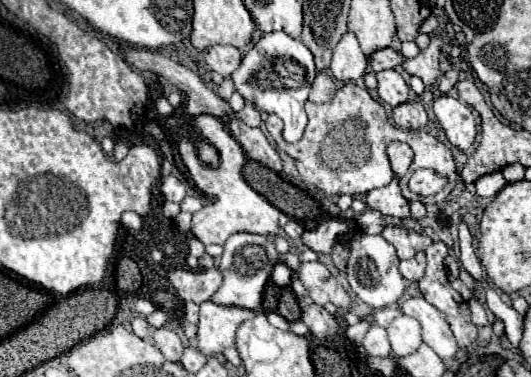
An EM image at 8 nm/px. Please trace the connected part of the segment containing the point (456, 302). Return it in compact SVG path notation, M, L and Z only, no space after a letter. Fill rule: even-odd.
M432 243L426 249L428 265L426 275L420 279L418 289L422 291L424 299L432 303L448 321L456 341L460 347L468 347L476 341L476 325L470 321L470 311L464 303L464 299L450 287L448 273L444 267L444 257L448 255L448 247L444 243Z

